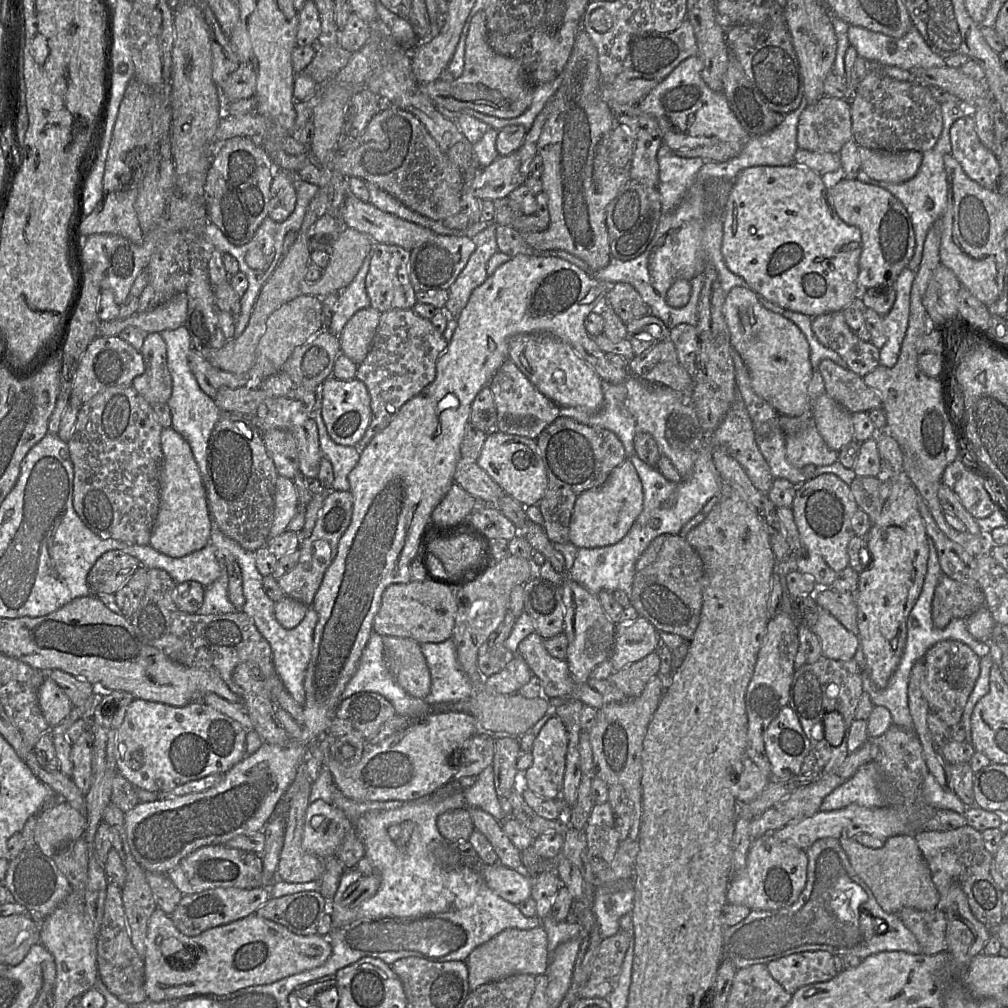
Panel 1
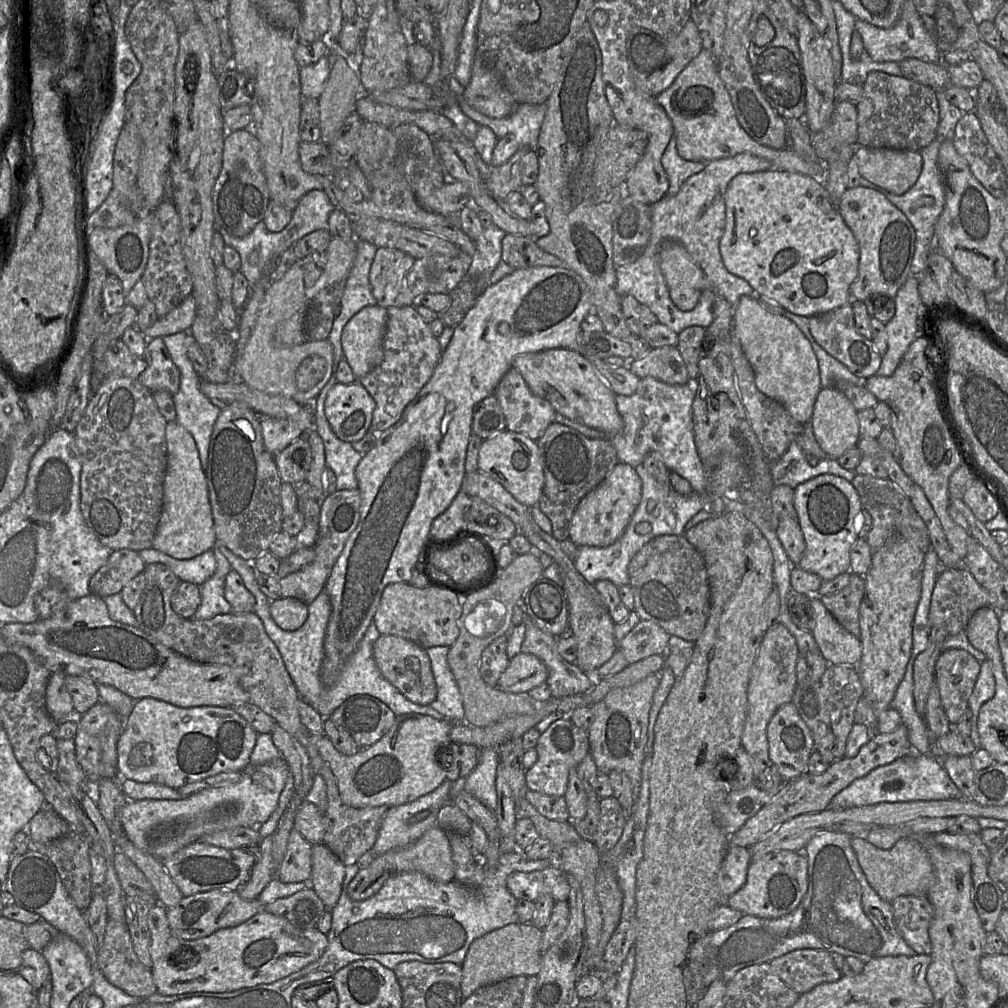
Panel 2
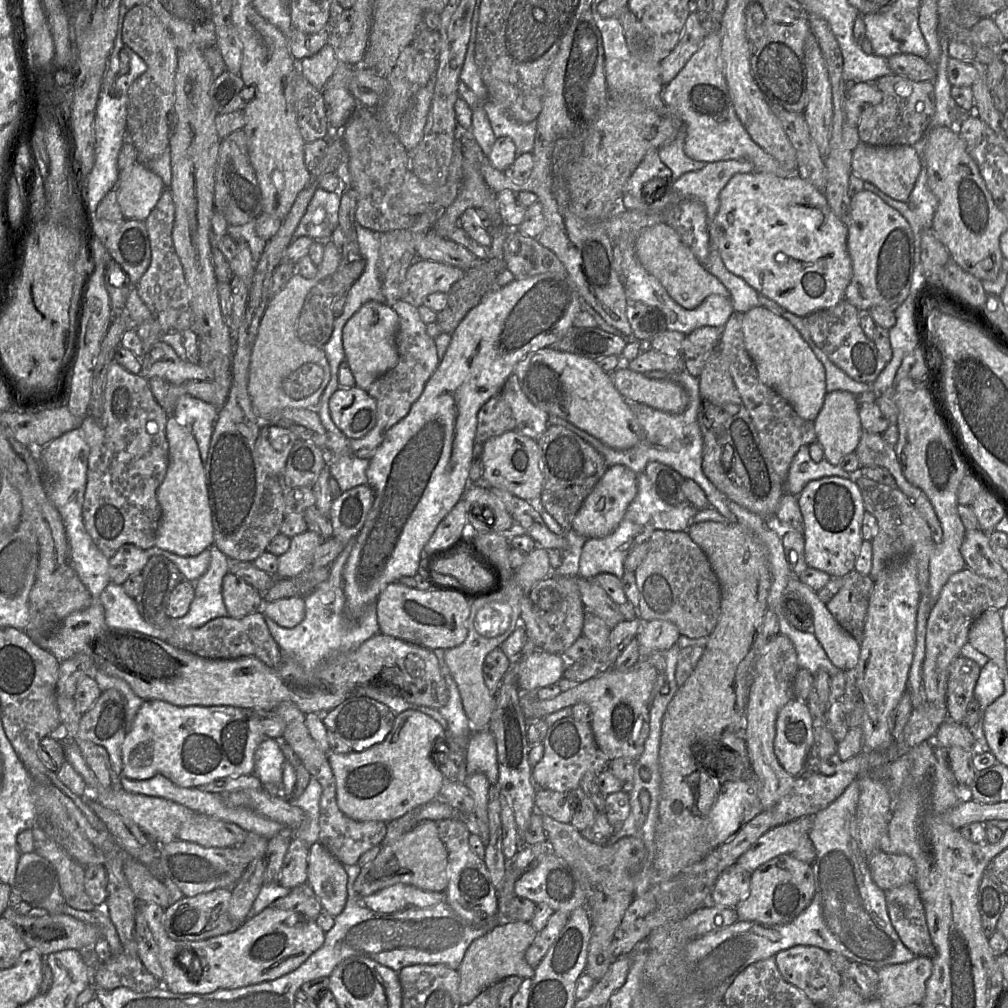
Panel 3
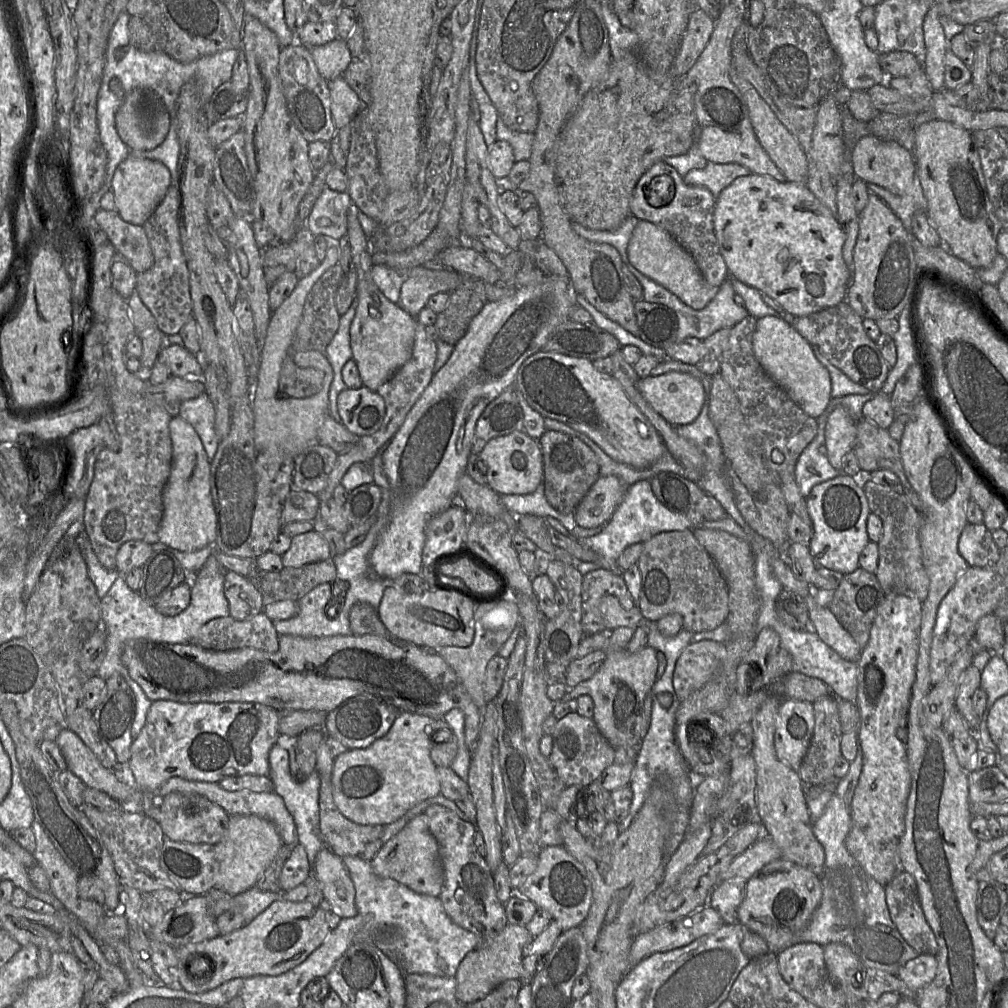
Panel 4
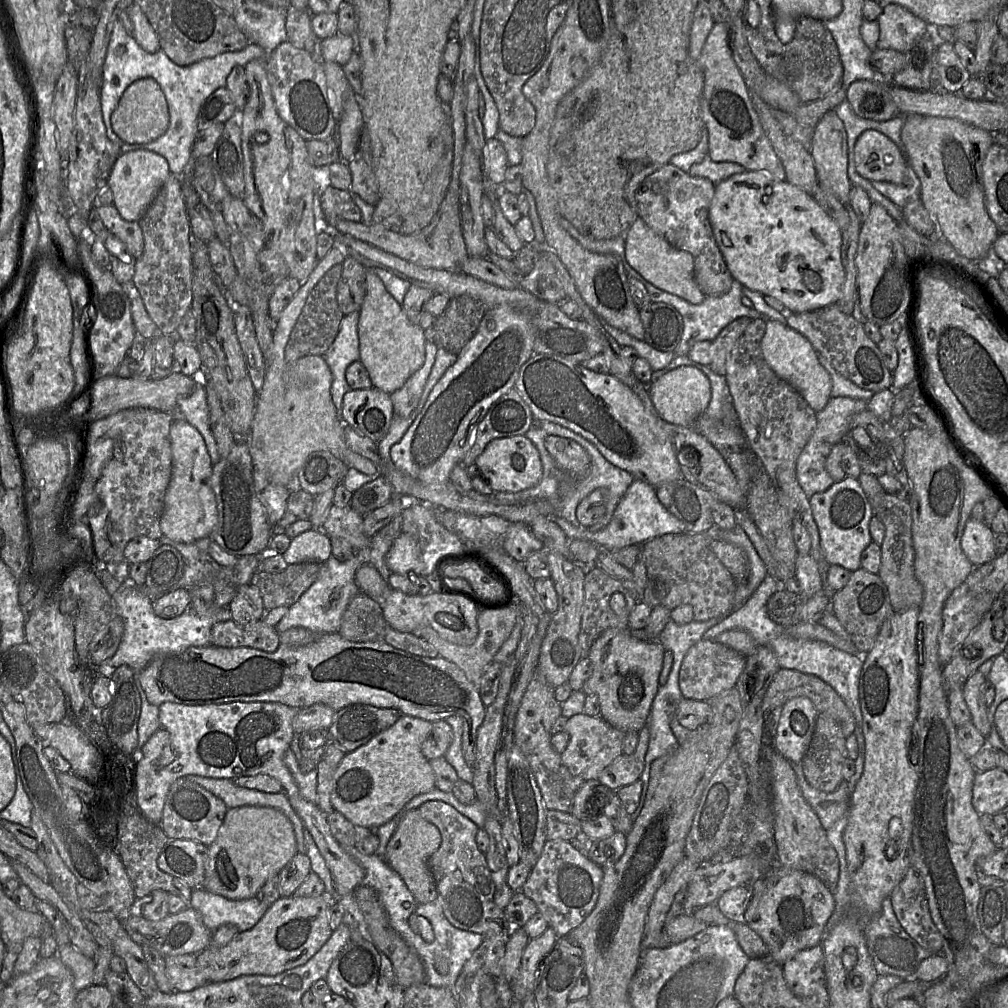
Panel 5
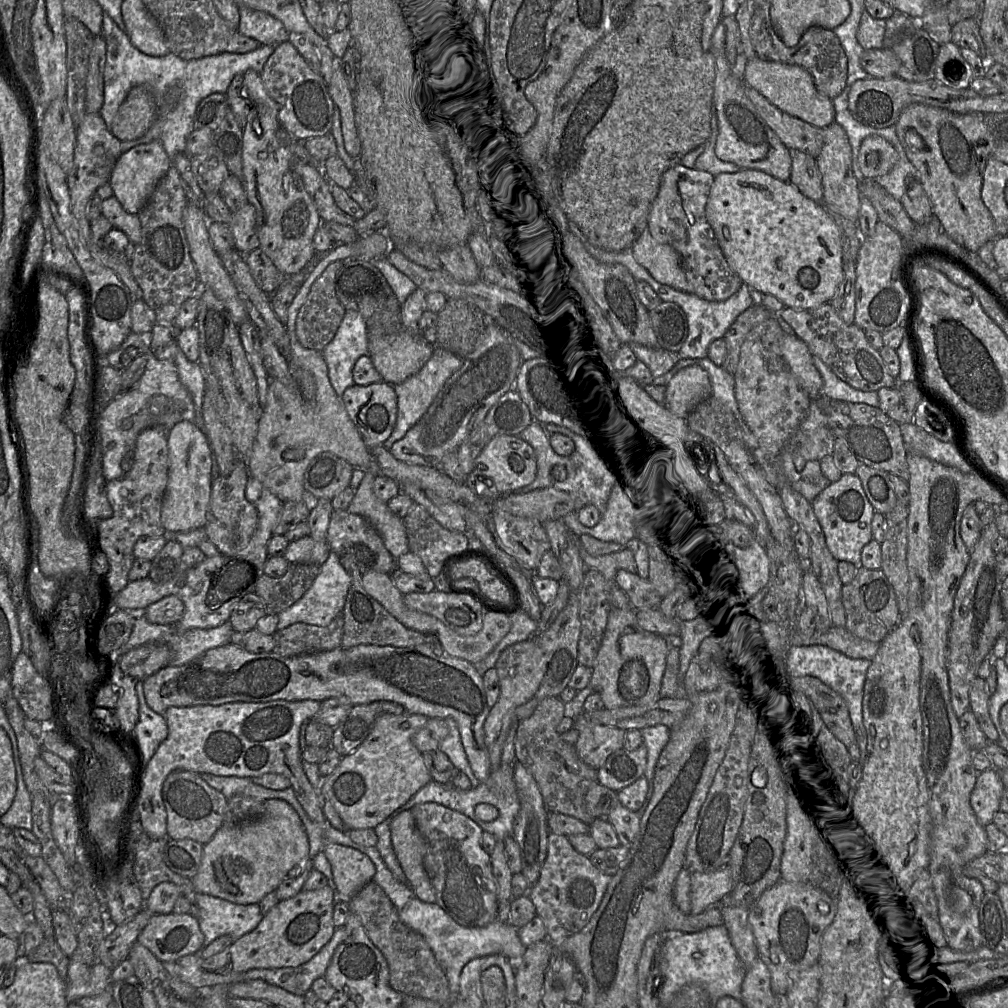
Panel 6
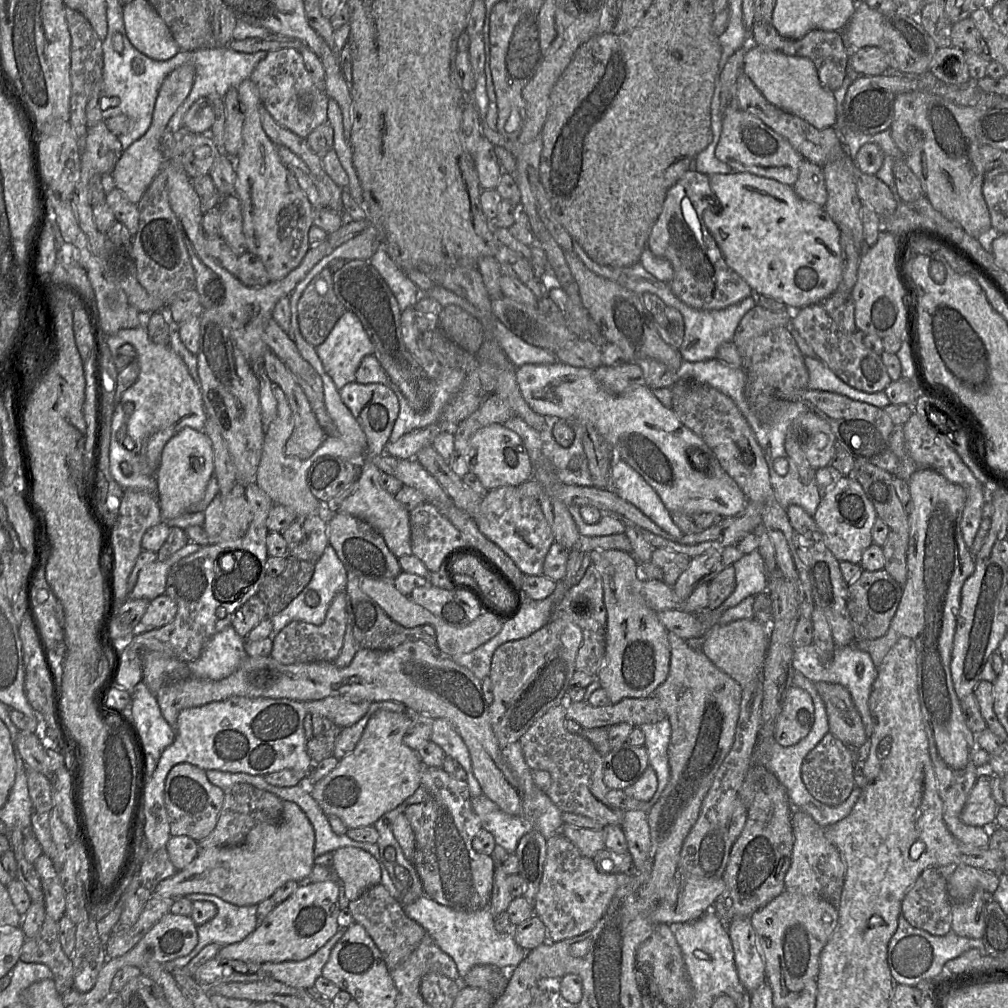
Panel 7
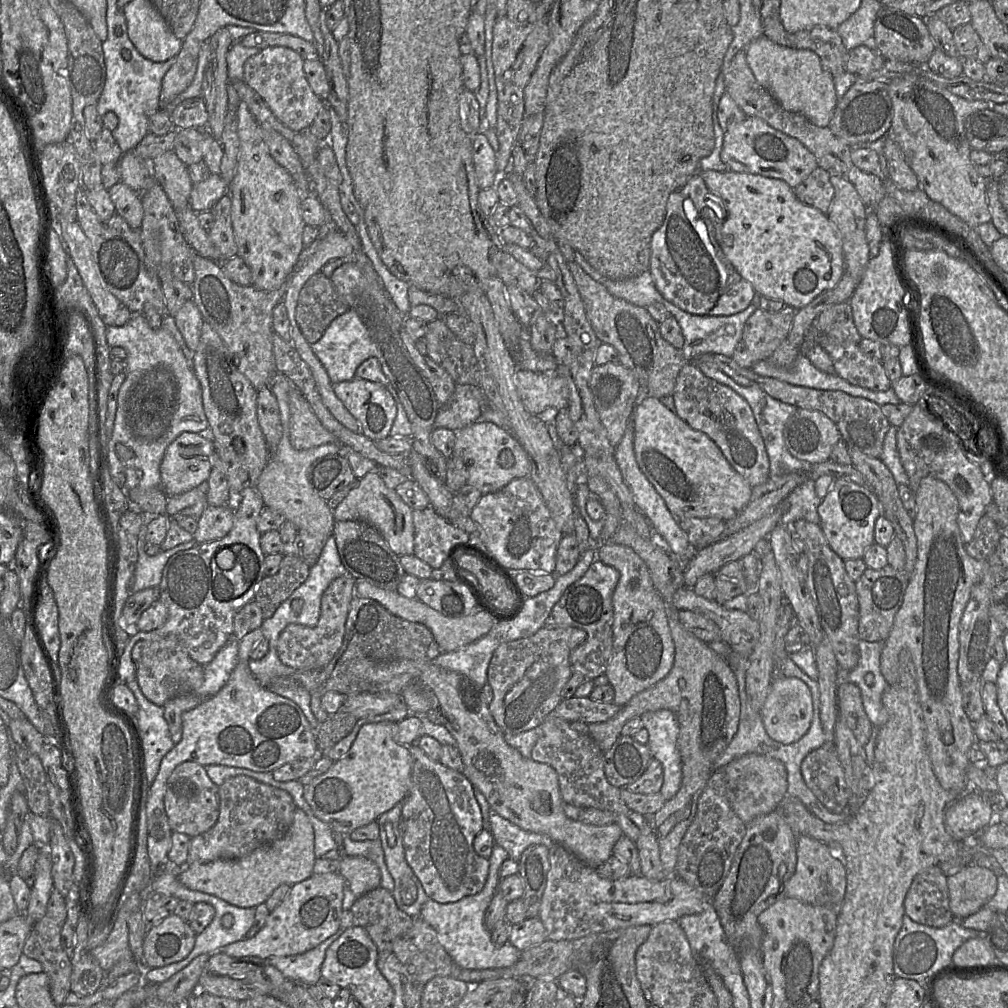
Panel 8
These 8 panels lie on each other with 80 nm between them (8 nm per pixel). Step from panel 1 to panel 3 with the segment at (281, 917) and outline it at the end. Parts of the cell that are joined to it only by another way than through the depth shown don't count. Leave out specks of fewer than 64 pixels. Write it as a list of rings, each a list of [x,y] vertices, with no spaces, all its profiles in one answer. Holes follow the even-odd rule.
[[[308,883],[292,888],[288,895],[276,899],[270,906],[294,911],[308,921],[315,921],[323,909],[317,895]]]

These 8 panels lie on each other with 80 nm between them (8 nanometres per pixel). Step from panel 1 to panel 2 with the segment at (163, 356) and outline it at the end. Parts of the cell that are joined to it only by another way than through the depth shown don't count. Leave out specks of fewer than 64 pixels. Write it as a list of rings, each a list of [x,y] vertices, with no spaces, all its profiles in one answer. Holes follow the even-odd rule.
[[[162,337],[147,340],[144,359],[147,368],[137,378],[138,381],[152,392],[165,390],[175,395],[180,386],[180,372]]]

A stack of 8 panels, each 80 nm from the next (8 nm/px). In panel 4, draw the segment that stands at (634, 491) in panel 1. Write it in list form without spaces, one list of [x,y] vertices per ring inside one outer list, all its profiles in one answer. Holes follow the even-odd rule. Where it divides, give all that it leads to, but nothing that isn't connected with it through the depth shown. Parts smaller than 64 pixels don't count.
[[[616,476],[599,477],[574,512],[576,524],[582,528],[605,525],[623,500],[626,491],[626,487]]]

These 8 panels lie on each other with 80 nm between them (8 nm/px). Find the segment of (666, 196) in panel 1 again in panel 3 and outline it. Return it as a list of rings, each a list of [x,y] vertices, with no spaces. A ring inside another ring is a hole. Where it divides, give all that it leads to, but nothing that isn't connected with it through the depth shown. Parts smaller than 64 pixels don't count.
[[[681,125],[676,137],[667,145],[659,149],[660,160],[672,171],[673,184],[683,174],[701,170],[706,162],[689,158],[684,151],[687,129]]]

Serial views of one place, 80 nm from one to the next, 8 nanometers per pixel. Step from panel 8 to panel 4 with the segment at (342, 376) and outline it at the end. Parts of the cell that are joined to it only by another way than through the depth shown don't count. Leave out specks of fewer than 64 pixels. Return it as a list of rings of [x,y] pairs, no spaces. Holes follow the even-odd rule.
[[[357,296],[351,303],[347,312],[341,315],[339,327],[332,341],[326,347],[324,354],[328,359],[332,370],[333,380],[329,389],[329,415],[337,422],[341,422],[341,418],[337,409],[338,395],[345,389],[349,389],[342,378],[342,369],[347,361],[352,359],[352,350],[350,346],[350,326],[356,314],[358,307]]]

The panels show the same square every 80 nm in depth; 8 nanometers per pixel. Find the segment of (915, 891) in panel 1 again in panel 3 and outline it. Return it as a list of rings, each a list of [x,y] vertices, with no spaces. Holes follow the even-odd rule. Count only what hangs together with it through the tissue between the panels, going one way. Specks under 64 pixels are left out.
[[[878,849],[866,857],[866,861],[873,881],[883,891],[915,883],[915,864],[908,855]]]

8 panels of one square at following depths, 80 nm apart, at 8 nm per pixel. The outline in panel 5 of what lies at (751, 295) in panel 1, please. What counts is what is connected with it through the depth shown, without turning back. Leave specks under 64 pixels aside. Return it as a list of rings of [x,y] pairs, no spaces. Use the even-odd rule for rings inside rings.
[[[767,319],[761,350],[769,367],[788,382],[815,412],[826,406],[831,398],[832,381],[829,373],[818,362],[816,350],[805,336],[787,324]]]

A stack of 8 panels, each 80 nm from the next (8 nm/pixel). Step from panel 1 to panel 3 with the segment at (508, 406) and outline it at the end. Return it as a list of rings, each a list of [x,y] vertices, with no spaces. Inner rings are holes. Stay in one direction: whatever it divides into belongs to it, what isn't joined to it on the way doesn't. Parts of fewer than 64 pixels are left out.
[[[515,373],[508,377],[501,394],[512,410],[515,431],[537,440],[548,427],[549,414],[527,398]]]

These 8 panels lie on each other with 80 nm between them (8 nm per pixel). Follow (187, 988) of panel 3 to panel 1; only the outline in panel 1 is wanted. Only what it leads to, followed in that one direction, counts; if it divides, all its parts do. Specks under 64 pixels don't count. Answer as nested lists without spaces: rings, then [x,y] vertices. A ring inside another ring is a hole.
[[[158,907],[149,918],[145,946],[145,993],[147,1000],[153,1002],[194,995],[226,995],[249,986],[270,984],[321,966],[332,953],[326,936],[298,935],[255,913],[199,935],[186,936]],[[186,949],[192,956],[187,951],[190,957],[182,962],[183,956],[178,956]]]

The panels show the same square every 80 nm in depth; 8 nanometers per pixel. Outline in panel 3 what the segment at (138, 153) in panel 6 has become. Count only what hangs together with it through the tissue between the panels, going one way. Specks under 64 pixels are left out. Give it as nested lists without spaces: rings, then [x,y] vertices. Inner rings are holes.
[[[137,162],[119,172],[114,189],[124,218],[145,221],[166,188],[159,175]]]

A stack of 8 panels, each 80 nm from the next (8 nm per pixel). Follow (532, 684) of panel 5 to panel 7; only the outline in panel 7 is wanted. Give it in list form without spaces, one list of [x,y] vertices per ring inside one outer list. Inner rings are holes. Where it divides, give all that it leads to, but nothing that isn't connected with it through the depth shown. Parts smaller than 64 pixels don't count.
[[[565,703],[549,709],[519,739],[523,756],[528,767],[547,771],[551,785],[546,793],[562,812],[591,818],[603,826],[622,825],[625,811],[607,801],[609,788],[603,780],[603,756],[584,736],[570,733],[565,728]]]

